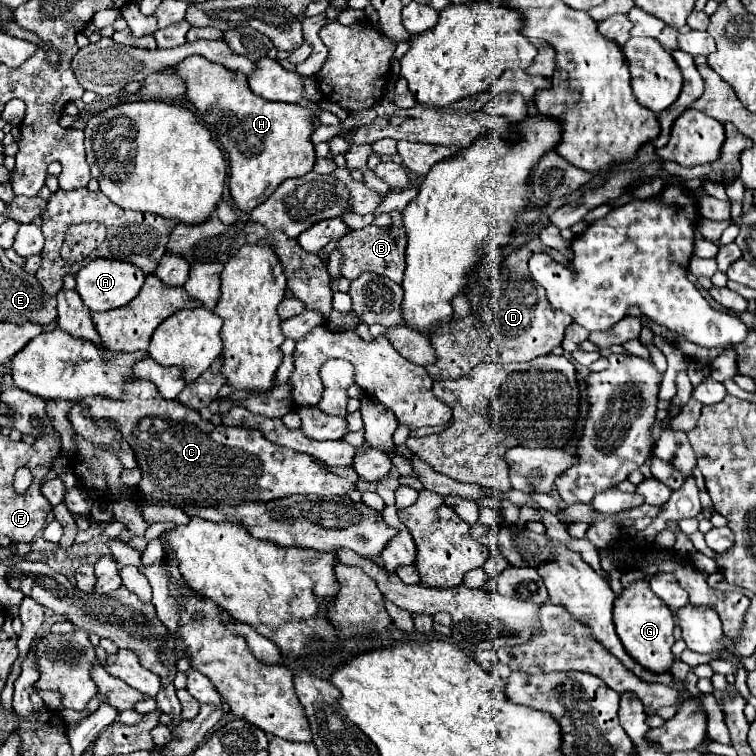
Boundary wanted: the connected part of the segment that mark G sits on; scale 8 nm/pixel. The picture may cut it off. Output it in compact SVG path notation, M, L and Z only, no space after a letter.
M635 581L627 589L623 589L623 595L615 599L613 621L615 621L617 635L623 641L623 647L627 649L627 653L631 653L631 657L635 657L635 661L639 661L639 665L643 665L645 669L651 669L653 673L671 671L675 619L667 609L667 605L663 605L663 601L655 593L651 593L647 581Z

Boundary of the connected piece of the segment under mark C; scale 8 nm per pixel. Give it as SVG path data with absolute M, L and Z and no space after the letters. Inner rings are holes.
M135 379L125 387L123 399L107 399L107 397L87 397L87 417L103 425L103 419L115 419L123 439L133 447L137 465L141 469L139 489L155 497L157 501L167 501L173 507L183 509L183 505L199 505L199 507L235 507L247 501L271 501L281 499L295 493L313 493L313 495L347 495L357 481L357 473L353 467L327 467L315 457L305 453L295 453L293 449L279 447L263 437L257 429L247 427L225 427L213 425L211 421L203 421L201 415L179 401L167 401L159 397L155 385L147 379Z

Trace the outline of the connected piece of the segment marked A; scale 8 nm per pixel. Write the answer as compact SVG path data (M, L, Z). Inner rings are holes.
M97 257L93 259L89 265L85 265L79 273L77 273L77 293L81 295L83 303L91 309L91 311L109 311L109 309L117 309L127 305L131 299L137 297L137 293L143 287L145 281L145 273L131 265L131 263L123 263L123 261L115 261L115 259L103 259Z

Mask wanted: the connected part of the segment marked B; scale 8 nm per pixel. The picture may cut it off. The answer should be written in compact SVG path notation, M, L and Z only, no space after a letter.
M367 225L359 231L349 231L337 245L343 251L341 275L347 279L357 279L359 273L373 271L373 273L389 277L395 283L401 283L403 271L405 271L405 245L407 245L407 237L403 227L395 229L395 227Z

